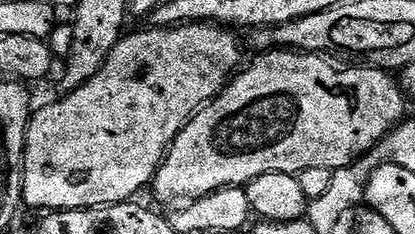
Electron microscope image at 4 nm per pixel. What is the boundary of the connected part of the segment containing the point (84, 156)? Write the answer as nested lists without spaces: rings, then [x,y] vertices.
[[[186,22],[171,28],[149,26],[146,32],[133,32],[122,35],[121,40],[111,50],[107,62],[83,86],[66,92],[54,104],[41,108],[29,117],[27,142],[25,143],[25,165],[21,167],[21,199],[24,207],[45,208],[41,210],[64,210],[67,208],[100,208],[106,204],[123,204],[134,199],[133,196],[140,188],[148,189],[153,183],[153,176],[165,161],[165,154],[169,150],[173,139],[183,130],[183,126],[192,116],[197,115],[199,109],[205,107],[225,89],[225,85],[233,79],[235,73],[242,67],[241,48],[237,45],[236,31],[225,26],[218,26],[212,22]]]

